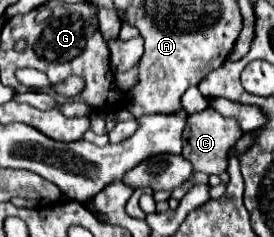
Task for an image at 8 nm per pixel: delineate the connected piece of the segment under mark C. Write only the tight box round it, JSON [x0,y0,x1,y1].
[183,108,243,174]

